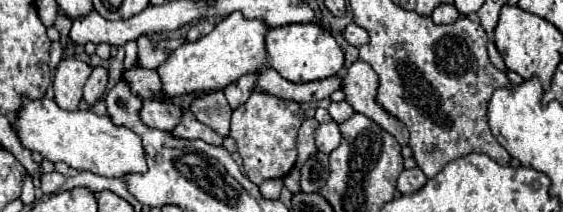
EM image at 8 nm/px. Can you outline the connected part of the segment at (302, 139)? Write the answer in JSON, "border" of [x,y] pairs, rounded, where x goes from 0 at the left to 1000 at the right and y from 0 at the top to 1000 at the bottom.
{"border":[[[542,561],[538,590],[531,599],[531,637],[528,637],[528,712],[531,712],[531,741],[528,741],[528,769],[524,769],[528,797],[535,797],[535,778],[556,722],[563,722],[563,684],[560,684],[560,618],[563,618],[563,599],[567,599],[563,561]]]}

